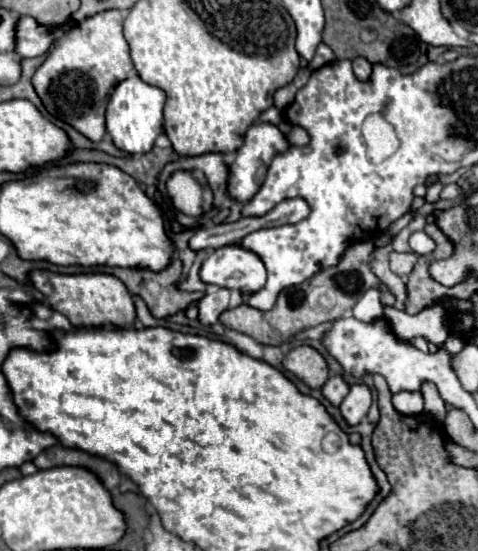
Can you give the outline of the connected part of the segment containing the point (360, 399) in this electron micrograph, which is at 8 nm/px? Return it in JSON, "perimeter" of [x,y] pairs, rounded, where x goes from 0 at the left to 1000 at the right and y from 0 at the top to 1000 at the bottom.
{"perimeter":[[[762,695],[736,699],[732,702],[732,713],[715,728],[711,742],[715,742],[720,760],[732,771],[749,771],[766,757],[770,742],[774,742],[774,702],[762,699]]]}

